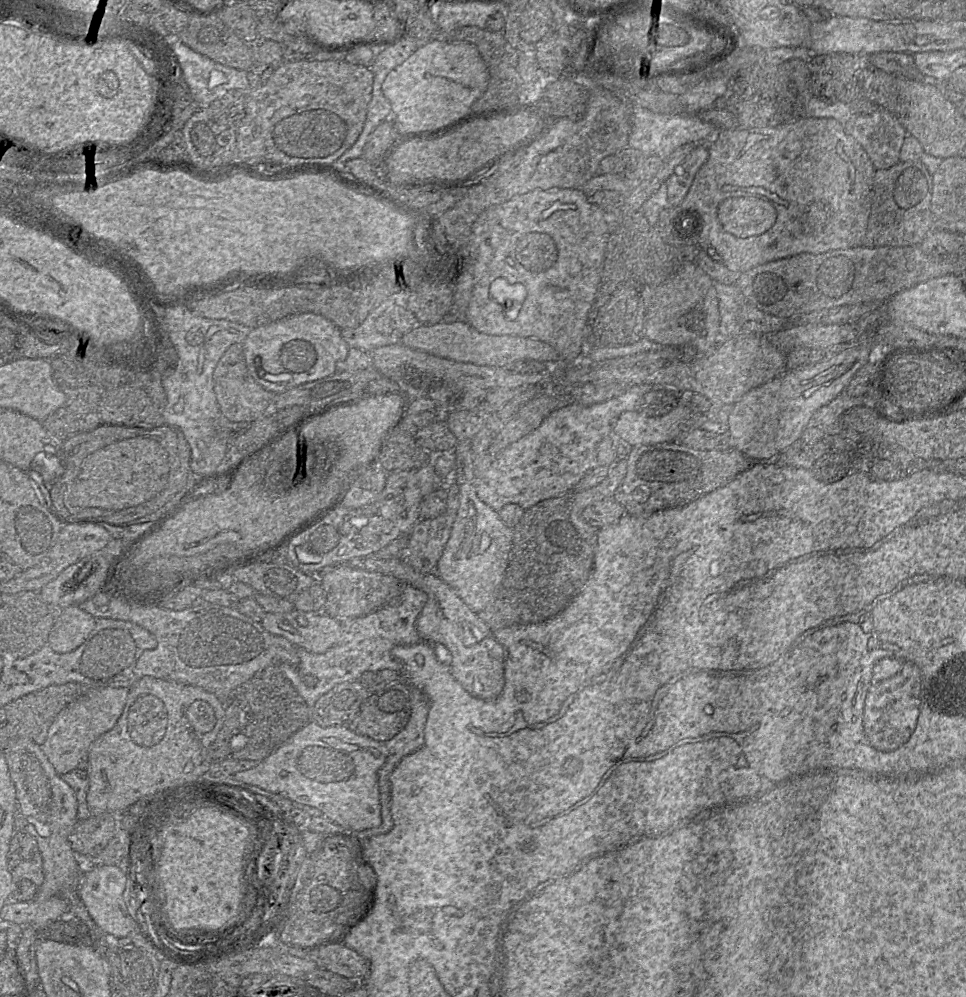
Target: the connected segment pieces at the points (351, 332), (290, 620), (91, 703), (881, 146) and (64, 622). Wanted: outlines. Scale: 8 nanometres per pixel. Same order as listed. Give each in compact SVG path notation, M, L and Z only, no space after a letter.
M388 297L367 315L365 320L356 328L341 329L341 335L350 348L371 352L376 348L400 343L402 335L392 333L383 335L375 328L375 320L392 308L401 298Z
M293 610L288 613L266 613L261 621L269 633L282 636L294 646L322 654L341 640L340 622L325 613Z
M89 688L59 712L41 746L57 774L73 771L80 760L87 757L90 745L114 727L123 712L128 692L129 688Z
M878 108L869 115L853 115L844 129L866 151L875 169L888 169L900 162L900 150L908 134L897 115Z
M70 605L61 610L49 636L48 645L56 653L67 653L78 648L95 627L96 618Z

